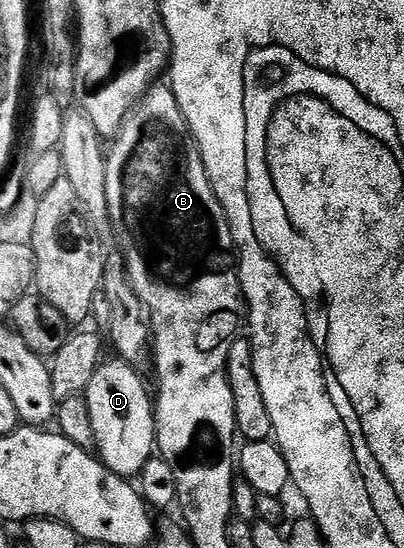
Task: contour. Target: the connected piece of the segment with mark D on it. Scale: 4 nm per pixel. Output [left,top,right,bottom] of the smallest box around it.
[84,357,156,477]

